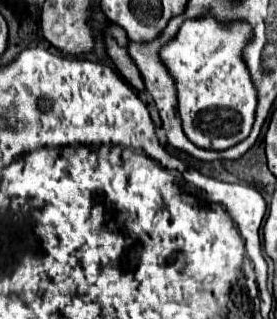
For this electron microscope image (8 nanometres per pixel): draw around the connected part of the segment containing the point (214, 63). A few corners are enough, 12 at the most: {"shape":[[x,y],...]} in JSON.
{"shape":[[184,21],[160,53],[184,133],[228,149],[252,129],[246,23]]}

